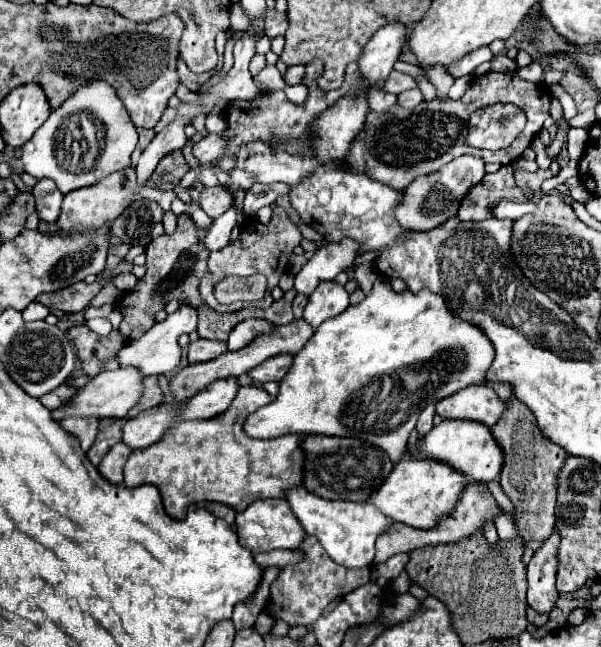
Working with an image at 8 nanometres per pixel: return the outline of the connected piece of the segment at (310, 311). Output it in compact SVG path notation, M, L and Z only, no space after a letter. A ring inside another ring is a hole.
M322 282L314 294L310 294L308 304L304 308L304 320L318 328L324 320L342 314L348 308L348 292L344 286L334 282Z

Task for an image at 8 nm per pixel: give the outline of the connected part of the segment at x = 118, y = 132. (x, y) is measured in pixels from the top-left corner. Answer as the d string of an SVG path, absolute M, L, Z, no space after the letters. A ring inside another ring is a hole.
M90 82L88 86L82 86L72 98L68 98L68 102L60 106L60 110L54 110L50 118L36 130L36 134L22 146L22 160L24 160L24 170L28 174L36 176L38 180L50 178L56 182L56 188L62 194L68 194L78 188L94 186L108 174L132 166L130 154L134 152L136 144L138 144L136 126L132 126L128 112L124 110L124 104L120 102L120 98L116 98L116 92L106 82ZM74 112L90 112L96 120L104 124L106 130L106 138L100 140L102 144L98 146L98 152L94 152L96 156L82 154L82 162L76 162L70 148L70 138L66 136L66 132L62 132L62 122Z

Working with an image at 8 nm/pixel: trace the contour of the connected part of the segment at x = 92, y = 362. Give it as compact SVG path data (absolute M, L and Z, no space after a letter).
M88 326L70 328L68 338L76 348L84 374L88 376L96 376L102 370L114 370L116 350L126 342L118 332L110 332L110 336L98 336Z

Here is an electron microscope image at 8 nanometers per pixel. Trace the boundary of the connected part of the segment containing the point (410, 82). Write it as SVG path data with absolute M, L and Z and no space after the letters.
M396 70L390 72L390 76L388 76L386 84L384 84L384 90L390 92L390 94L396 94L396 96L406 92L406 90L412 90L412 88L418 88L416 80L410 78L408 74L402 74L402 72L396 72Z

